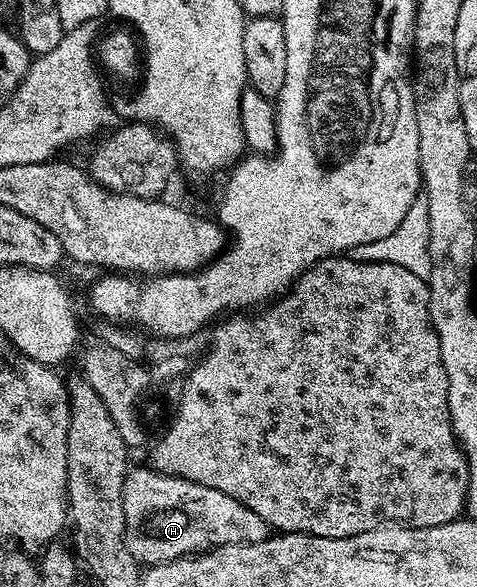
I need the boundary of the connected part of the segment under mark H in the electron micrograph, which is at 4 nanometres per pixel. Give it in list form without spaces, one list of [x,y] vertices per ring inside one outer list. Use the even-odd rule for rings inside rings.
[[[151,467],[129,468],[122,491],[122,515],[125,519],[126,547],[130,547],[130,555],[134,555],[134,559],[144,567],[160,565],[163,561],[176,561],[180,557],[191,557],[194,553],[206,553],[209,549],[223,545],[262,543],[270,535],[262,517],[254,515],[250,507],[238,503],[238,499],[230,499],[230,495],[222,495],[222,491],[214,491],[214,487],[202,487],[202,483],[157,473]]]

